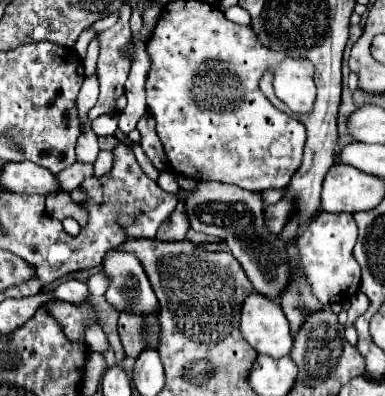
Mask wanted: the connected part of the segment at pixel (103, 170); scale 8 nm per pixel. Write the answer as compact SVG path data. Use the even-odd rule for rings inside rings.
M100 151L94 161L94 175L106 175L112 169L112 151Z

